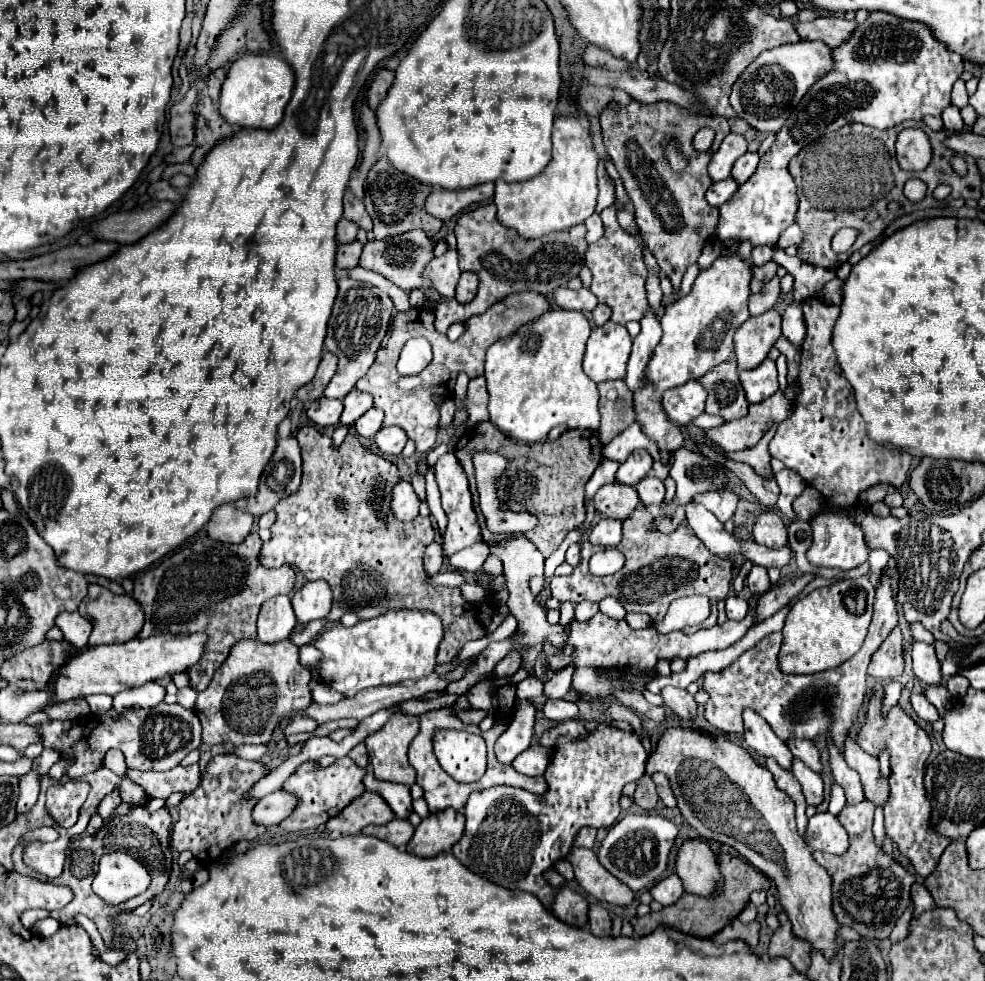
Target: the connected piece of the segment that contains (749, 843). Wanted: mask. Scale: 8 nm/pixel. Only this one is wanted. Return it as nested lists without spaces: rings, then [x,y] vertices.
[[[670,728],[650,754],[646,772],[662,772],[670,778],[684,820],[702,838],[736,848],[776,884],[780,906],[792,922],[794,936],[810,942],[812,950],[822,952],[828,960],[842,950],[838,942],[840,924],[832,912],[832,878],[812,860],[812,852],[796,830],[792,798],[776,788],[772,774],[764,766],[756,764],[744,748],[729,740],[718,742],[703,731]]]

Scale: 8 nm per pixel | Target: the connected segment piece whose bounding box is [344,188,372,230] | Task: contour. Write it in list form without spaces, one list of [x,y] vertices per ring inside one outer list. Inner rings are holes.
[[[346,188],[346,192],[344,192],[344,218],[352,220],[354,224],[358,224],[364,230],[372,228],[372,222],[370,222],[370,216],[368,216],[364,204],[350,192],[350,188]]]

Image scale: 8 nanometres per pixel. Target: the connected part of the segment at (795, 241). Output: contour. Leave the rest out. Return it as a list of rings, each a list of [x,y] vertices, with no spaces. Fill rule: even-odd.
[[[794,224],[792,228],[788,228],[782,236],[780,236],[780,240],[778,240],[778,244],[782,246],[782,248],[786,248],[786,246],[800,246],[802,244],[802,238],[804,238],[804,232]]]

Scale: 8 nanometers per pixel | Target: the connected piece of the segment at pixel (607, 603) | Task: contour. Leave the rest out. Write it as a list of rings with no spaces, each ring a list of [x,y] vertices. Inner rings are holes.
[[[604,598],[600,602],[600,610],[604,614],[608,614],[610,618],[614,618],[614,620],[624,620],[624,616],[626,616],[626,608],[616,598]]]

